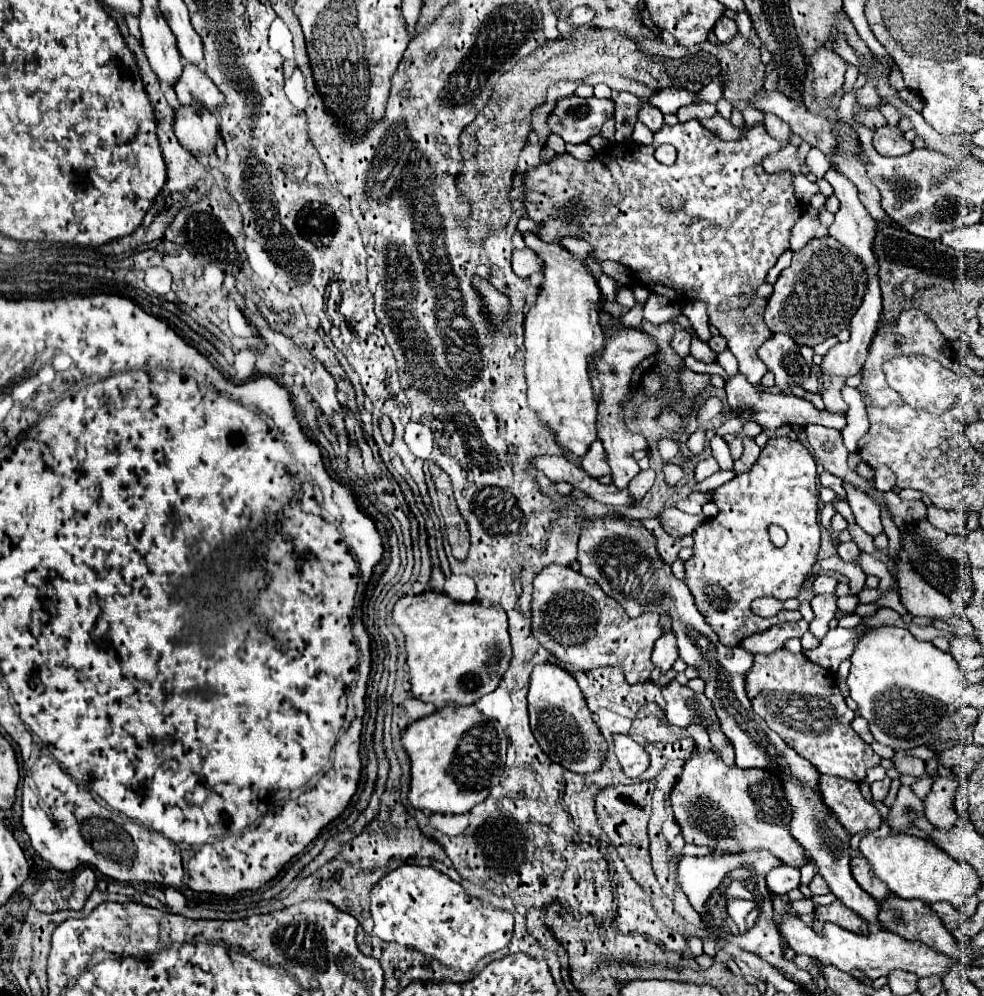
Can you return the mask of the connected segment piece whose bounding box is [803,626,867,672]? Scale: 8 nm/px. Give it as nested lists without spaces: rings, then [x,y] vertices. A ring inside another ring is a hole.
[[[837,626],[835,630],[829,630],[825,634],[825,638],[821,640],[821,644],[817,648],[803,650],[803,656],[831,672],[837,672],[841,660],[851,658],[853,650],[855,650],[855,642],[859,642],[859,638],[863,636],[865,630],[867,630],[867,626],[861,630],[845,630],[845,628]]]

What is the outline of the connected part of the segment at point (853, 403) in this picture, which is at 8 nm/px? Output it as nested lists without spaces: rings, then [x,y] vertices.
[[[851,386],[843,388],[843,400],[849,404],[847,426],[841,430],[843,442],[845,442],[845,448],[849,452],[857,452],[857,440],[869,430],[869,420],[867,420],[865,404],[863,404],[863,398],[861,398],[859,390],[851,388]]]

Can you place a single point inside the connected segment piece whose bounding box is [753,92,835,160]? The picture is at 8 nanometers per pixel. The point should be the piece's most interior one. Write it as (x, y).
(813, 128)

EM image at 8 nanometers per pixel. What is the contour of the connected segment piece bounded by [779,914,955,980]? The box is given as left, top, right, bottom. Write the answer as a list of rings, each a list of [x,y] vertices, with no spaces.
[[[783,916],[779,922],[779,930],[783,938],[789,942],[789,946],[795,950],[795,954],[807,954],[811,958],[821,960],[821,964],[833,964],[841,972],[849,972],[853,968],[859,968],[869,980],[875,980],[879,976],[887,976],[891,970],[907,970],[917,974],[919,978],[923,976],[945,976],[949,966],[955,964],[953,958],[947,954],[935,952],[923,942],[907,942],[901,936],[879,930],[871,932],[869,936],[865,934],[855,934],[849,930],[843,930],[841,926],[835,924],[825,924],[823,934],[817,934],[811,926],[807,926],[801,918],[797,916]]]

